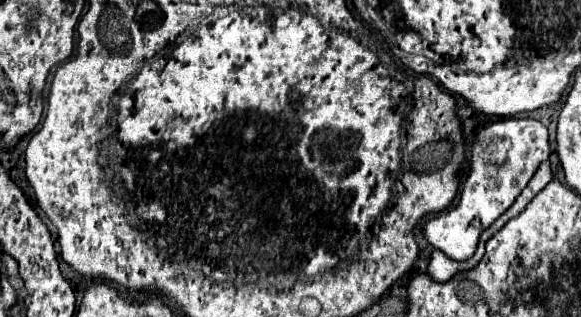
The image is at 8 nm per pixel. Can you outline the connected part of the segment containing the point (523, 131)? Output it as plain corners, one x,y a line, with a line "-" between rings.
503,119
485,126
475,137
469,173
463,181
459,203
429,219
423,225
423,237
429,241
429,245
455,261
471,257
471,253
475,253
479,233
513,205
539,163
547,161
549,155
551,147
547,127
535,119

